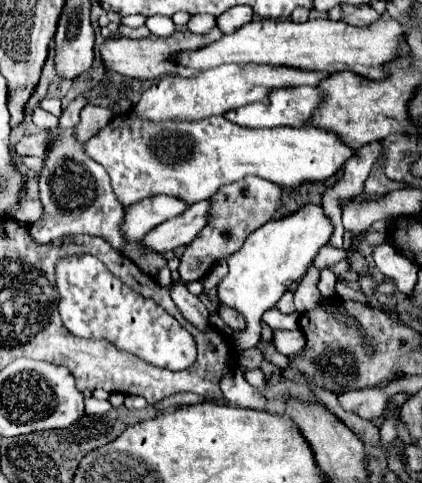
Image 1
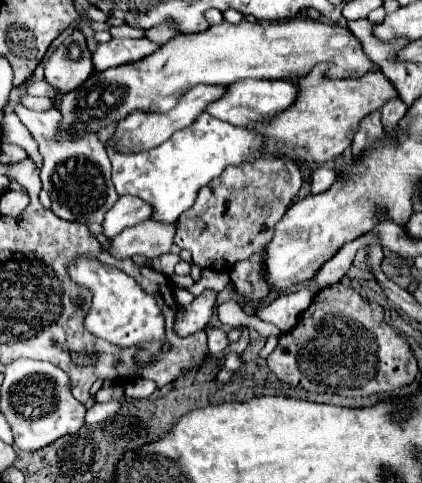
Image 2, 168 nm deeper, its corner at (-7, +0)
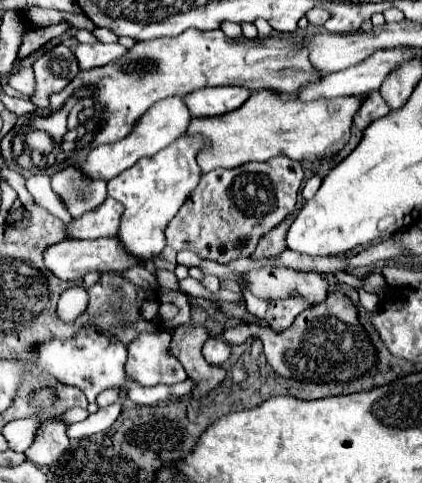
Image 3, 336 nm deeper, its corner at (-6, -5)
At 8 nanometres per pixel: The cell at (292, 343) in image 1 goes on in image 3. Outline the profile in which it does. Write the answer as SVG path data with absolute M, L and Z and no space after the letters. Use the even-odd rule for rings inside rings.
M158 269L154 275L156 275L156 281L158 281L158 287L160 287L160 289L180 291L180 293L184 293L184 295L186 295L186 291L182 291L182 289L180 289L178 279L176 279L176 275L174 275L170 269Z

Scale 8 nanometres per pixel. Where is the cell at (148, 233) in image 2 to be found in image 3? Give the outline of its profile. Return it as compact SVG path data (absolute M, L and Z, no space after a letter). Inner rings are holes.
M118 237L110 239L94 239L94 241L82 241L82 239L66 239L56 245L50 245L44 251L44 263L46 267L60 279L70 281L70 279L80 279L90 271L124 271L134 265L140 265L140 261L130 255L126 249L122 249L122 241Z

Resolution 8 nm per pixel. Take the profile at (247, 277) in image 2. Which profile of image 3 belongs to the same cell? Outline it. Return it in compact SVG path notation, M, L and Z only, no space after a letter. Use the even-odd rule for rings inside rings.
M292 217L282 221L282 225L278 229L272 229L270 233L266 233L266 237L262 237L256 251L250 255L250 259L276 259L286 249L284 237L286 237L290 223L292 223Z

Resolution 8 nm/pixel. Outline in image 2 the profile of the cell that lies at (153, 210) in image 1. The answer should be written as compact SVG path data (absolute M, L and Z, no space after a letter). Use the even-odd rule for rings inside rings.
M119 196L119 200L113 204L111 210L107 210L107 216L101 224L103 234L107 238L117 236L123 228L135 226L143 220L151 218L151 206L135 196Z

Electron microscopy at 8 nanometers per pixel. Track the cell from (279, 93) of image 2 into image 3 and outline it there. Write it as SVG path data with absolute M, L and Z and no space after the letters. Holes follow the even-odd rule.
M214 87L214 89L198 89L184 97L190 113L194 117L216 117L238 109L252 95L246 87Z

